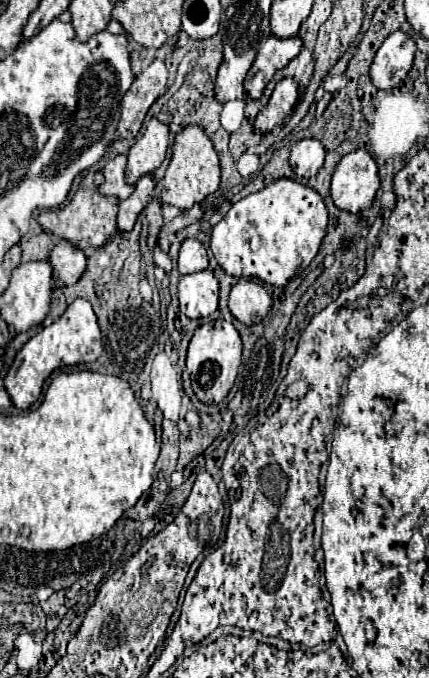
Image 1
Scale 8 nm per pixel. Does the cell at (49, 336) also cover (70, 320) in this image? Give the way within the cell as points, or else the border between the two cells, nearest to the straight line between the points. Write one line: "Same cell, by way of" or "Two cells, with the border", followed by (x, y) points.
Same cell, by way of (47, 332), (66, 328)

